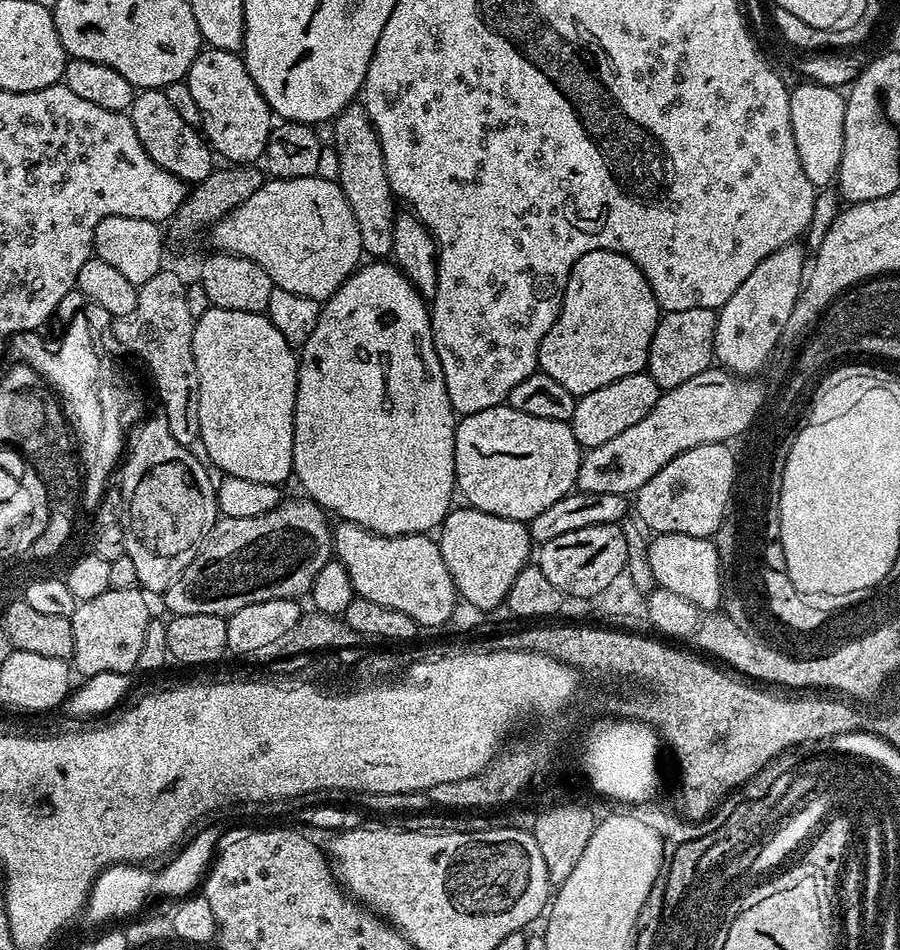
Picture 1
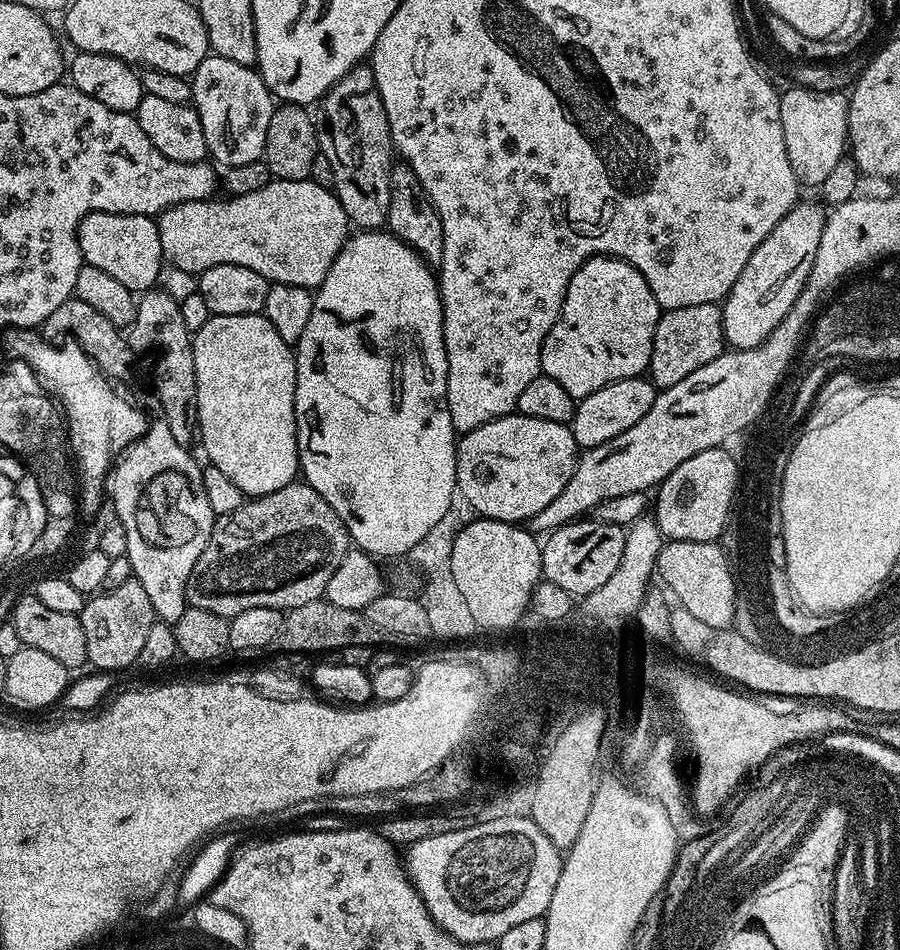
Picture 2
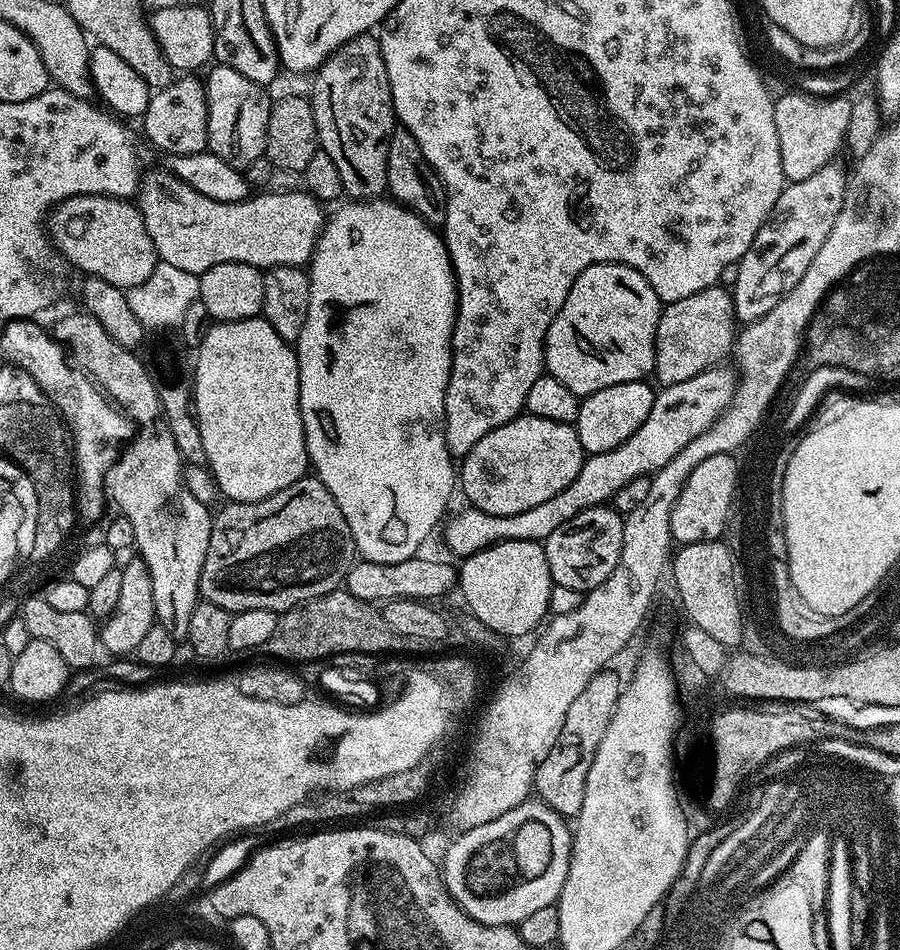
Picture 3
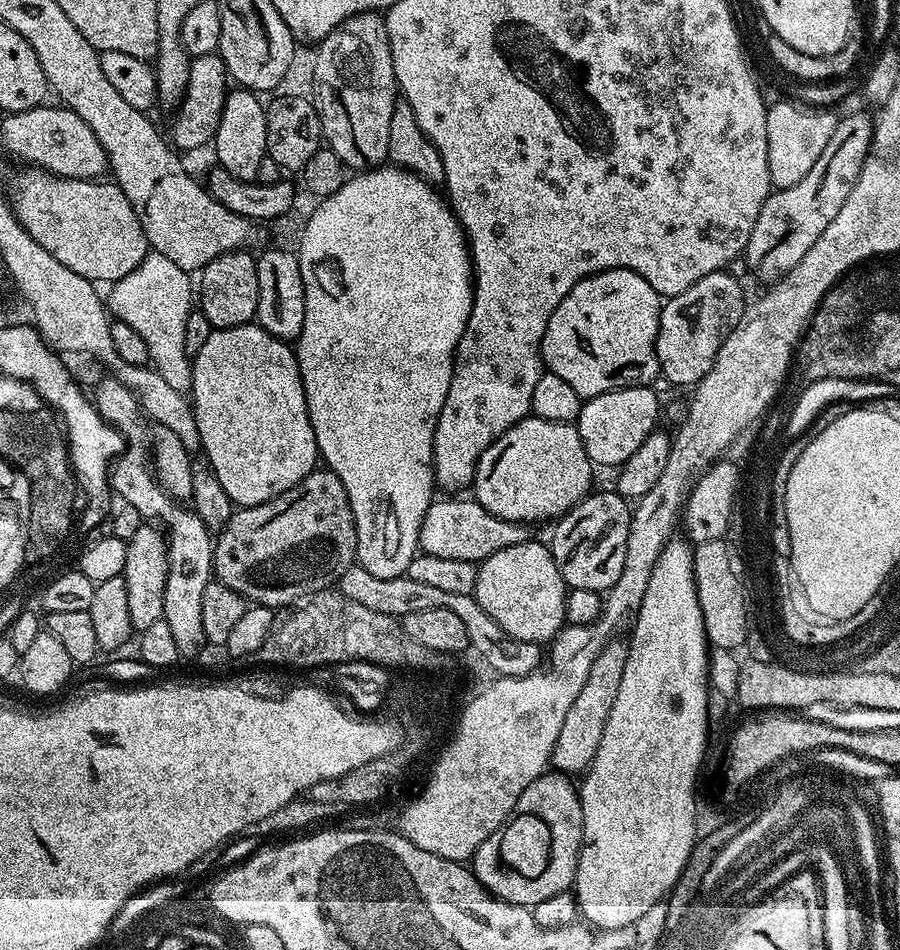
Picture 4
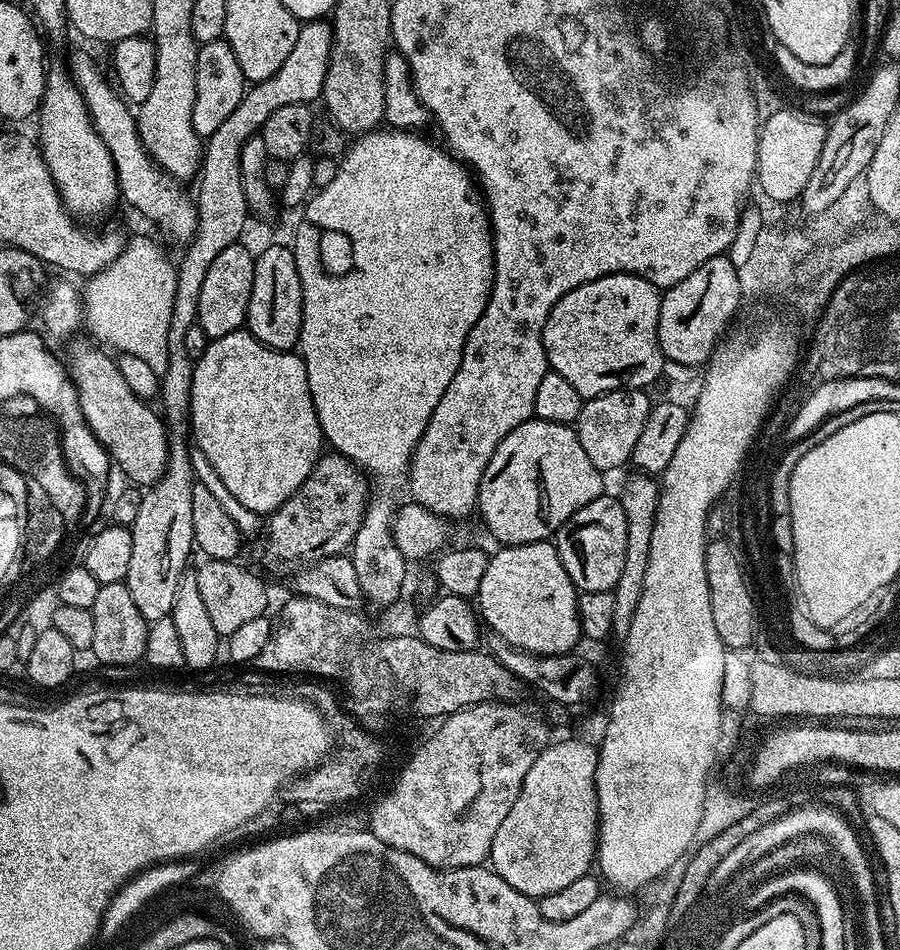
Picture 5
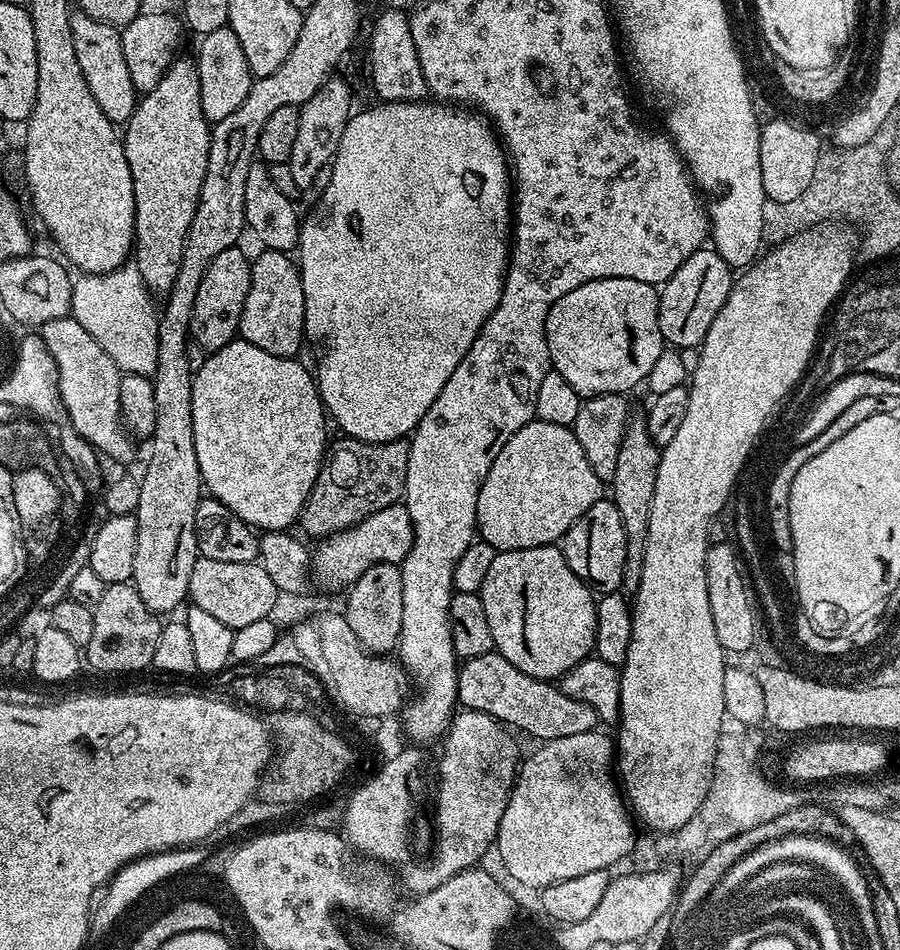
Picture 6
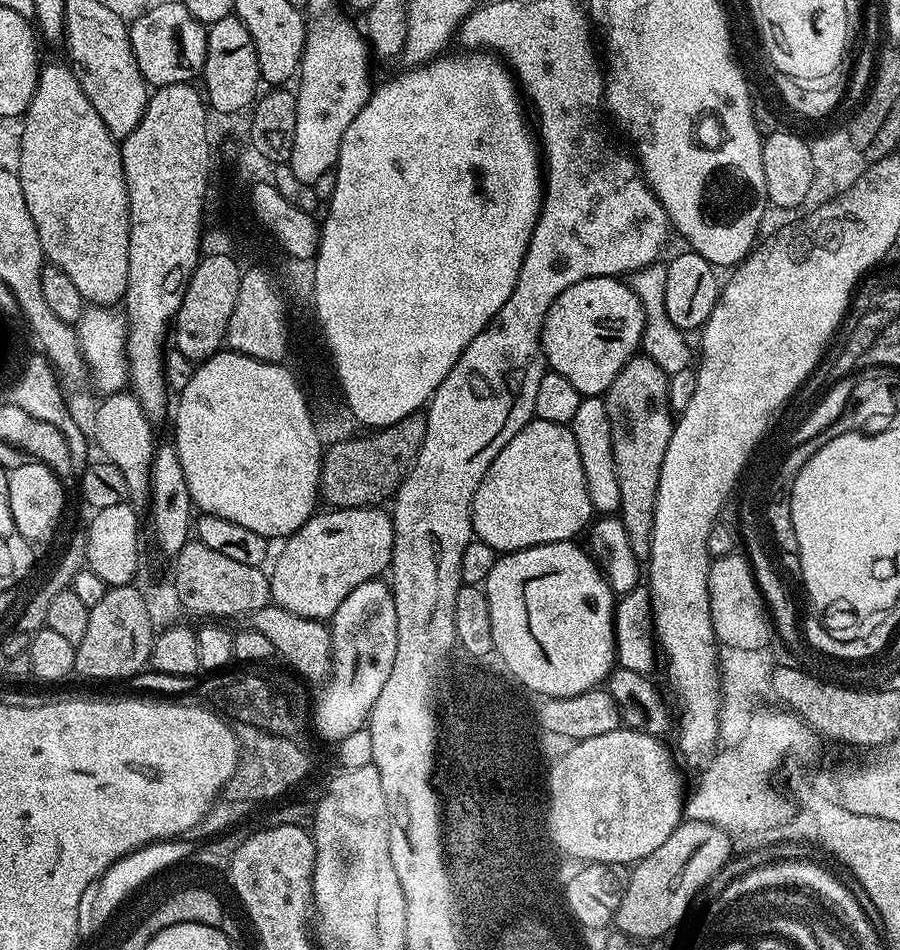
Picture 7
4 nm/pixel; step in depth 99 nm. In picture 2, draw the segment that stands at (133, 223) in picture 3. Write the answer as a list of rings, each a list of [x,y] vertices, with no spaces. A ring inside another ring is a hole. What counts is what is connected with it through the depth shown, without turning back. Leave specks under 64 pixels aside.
[[[91,212],[82,218],[76,231],[84,263],[106,270],[126,290],[143,294],[157,287],[165,263],[160,237],[160,225],[151,216],[121,212]]]

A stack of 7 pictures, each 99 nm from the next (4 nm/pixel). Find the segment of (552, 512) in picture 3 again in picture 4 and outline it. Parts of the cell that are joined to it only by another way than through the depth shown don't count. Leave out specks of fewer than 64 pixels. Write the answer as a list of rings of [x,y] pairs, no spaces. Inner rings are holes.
[[[474,498],[433,499],[420,527],[419,551],[438,558],[462,559],[464,562],[476,564],[490,558],[490,554],[498,554],[498,550],[506,550],[506,546],[518,546],[522,542],[533,539],[534,532],[527,524],[506,522],[506,518],[498,518],[490,514]]]

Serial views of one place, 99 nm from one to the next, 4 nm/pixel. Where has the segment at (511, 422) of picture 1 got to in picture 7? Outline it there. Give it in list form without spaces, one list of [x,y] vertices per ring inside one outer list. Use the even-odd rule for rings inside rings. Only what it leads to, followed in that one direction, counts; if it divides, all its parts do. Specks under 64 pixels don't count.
[[[535,418],[529,420],[528,425],[518,434],[514,434],[514,438],[510,438],[510,442],[506,442],[506,446],[502,446],[498,458],[494,458],[494,462],[490,462],[490,466],[472,499],[472,530],[475,539],[482,541],[486,546],[492,547],[497,554],[517,552],[523,548],[533,548],[539,544],[553,544],[559,540],[575,541],[577,539],[576,535],[580,531],[581,535],[589,527],[593,516],[594,509],[590,502],[590,494],[586,490],[586,474],[582,474],[582,458],[578,458],[578,442],[574,442],[571,427],[566,424],[546,422]]]

